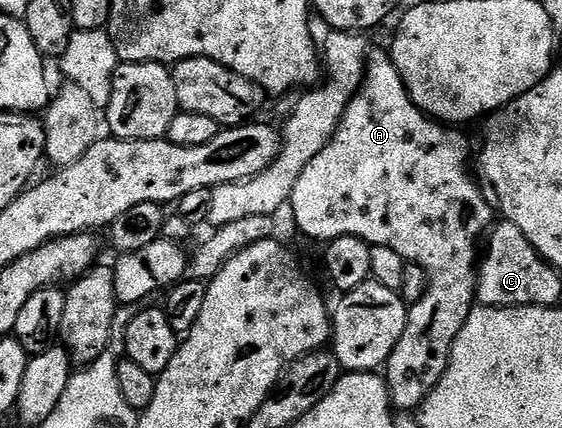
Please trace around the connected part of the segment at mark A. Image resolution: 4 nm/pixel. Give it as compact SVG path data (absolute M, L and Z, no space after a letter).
M371 49L366 59L362 87L348 104L338 131L331 136L329 144L320 156L312 160L312 164L308 164L308 168L304 168L304 172L300 172L300 180L296 180L296 188L288 203L289 209L294 209L294 222L299 232L315 238L319 244L340 236L356 236L371 246L392 248L392 252L400 252L406 263L414 262L424 268L426 294L420 296L416 305L409 307L404 336L400 336L384 367L390 404L398 412L417 411L432 388L440 384L450 363L452 344L456 336L460 336L460 328L464 328L476 305L476 263L480 258L478 237L489 231L496 218L491 199L482 195L483 187L476 181L472 170L470 175L466 167L472 162L472 146L470 150L469 140L458 130L461 129L451 128L423 112L410 99L402 77L394 67L394 59L385 49Z

